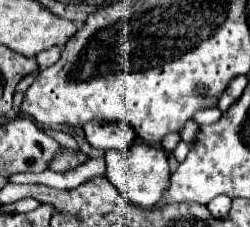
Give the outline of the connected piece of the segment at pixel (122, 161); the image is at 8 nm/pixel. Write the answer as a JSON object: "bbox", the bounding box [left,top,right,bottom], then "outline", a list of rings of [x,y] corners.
{"bbox":[106,142,170,208],"outline":[[[136,142],[128,146],[128,150],[112,150],[106,152],[106,178],[118,188],[118,192],[138,208],[154,208],[162,194],[168,190],[170,170],[168,170],[168,154],[160,146],[148,146],[146,142]]]}

